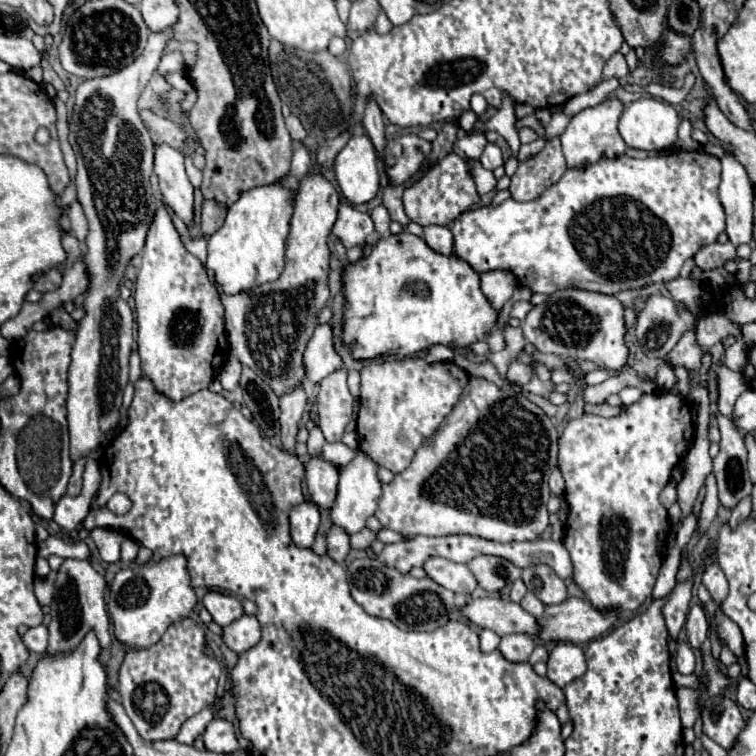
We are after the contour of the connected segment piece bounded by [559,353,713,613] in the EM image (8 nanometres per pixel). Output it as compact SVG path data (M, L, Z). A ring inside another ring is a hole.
M703 353L701 357L701 367L699 367L699 373L697 373L697 381L693 379L691 371L683 365L677 365L673 367L673 373L675 373L675 387L673 389L663 389L661 393L643 393L639 401L627 405L623 409L623 413L615 415L615 417L599 417L599 415L583 415L579 419L573 419L567 423L563 435L559 437L559 467L561 467L561 473L563 473L563 479L565 479L565 501L569 503L569 515L567 515L567 529L565 529L565 539L563 539L563 545L567 547L569 555L571 555L571 561L573 561L573 579L577 583L577 587L583 591L585 599L601 613L609 613L609 611L637 611L647 597L651 597L651 591L653 591L653 585L655 585L655 579L657 579L657 573L659 573L659 567L661 567L661 559L663 559L663 553L665 553L665 545L667 545L667 537L669 537L669 529L671 529L671 523L669 523L669 515L667 515L667 509L661 505L659 501L659 495L661 491L665 489L665 485L669 483L671 479L671 471L673 467L681 461L681 457L685 455L687 447L689 447L689 441L693 439L693 433L695 433L695 425L693 425L693 417L691 417L691 401L689 401L689 395L691 395L691 389L699 383L703 387L707 387L707 379L709 379L709 369L713 365L713 359L711 359L711 353Z

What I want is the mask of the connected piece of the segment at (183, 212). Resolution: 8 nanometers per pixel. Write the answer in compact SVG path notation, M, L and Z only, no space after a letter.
M169 145L155 147L155 173L165 203L183 219L185 225L193 223L193 185L185 173L183 155Z

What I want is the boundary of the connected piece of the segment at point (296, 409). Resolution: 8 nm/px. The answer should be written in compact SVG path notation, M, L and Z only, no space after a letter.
M299 387L293 393L287 393L281 397L281 447L285 453L295 453L297 445L297 429L303 415L303 409L307 405L305 389Z

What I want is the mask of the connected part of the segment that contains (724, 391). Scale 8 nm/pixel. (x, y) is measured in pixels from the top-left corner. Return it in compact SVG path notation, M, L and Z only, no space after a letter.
M727 367L719 369L719 413L725 417L733 417L733 405L735 399L747 389L747 381L743 381L743 375L737 371L731 371Z

